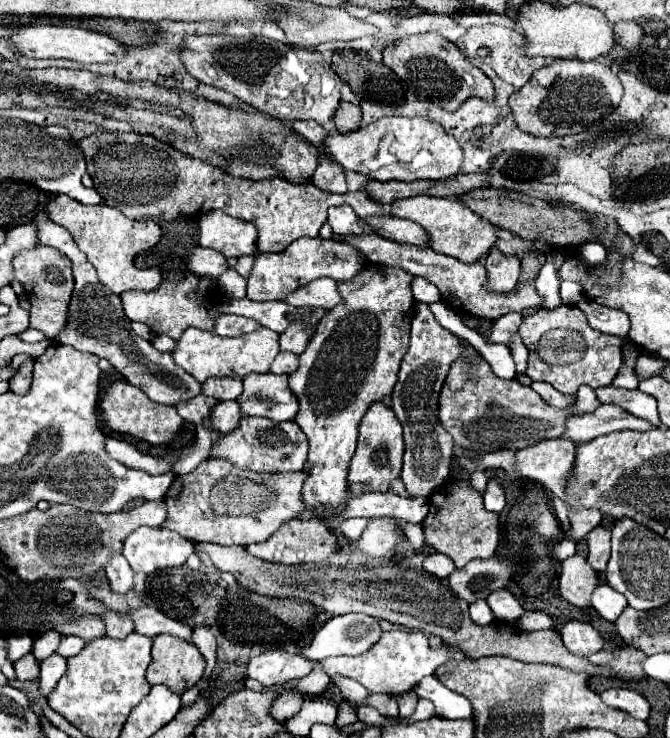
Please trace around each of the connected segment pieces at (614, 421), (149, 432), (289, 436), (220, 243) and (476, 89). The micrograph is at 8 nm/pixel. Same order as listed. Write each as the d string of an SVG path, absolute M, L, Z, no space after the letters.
M601 404L595 412L569 416L567 430L561 438L569 438L575 444L585 444L597 436L611 434L611 432L621 432L621 430L645 432L651 428L653 426L647 420L633 416L619 404Z
M119 380L119 382L113 382L105 396L101 398L101 414L103 414L103 420L107 424L107 428L111 428L113 432L119 432L119 434L129 434L129 436L135 436L139 440L145 440L153 446L159 446L159 444L171 444L181 426L183 426L183 418L177 414L177 408L175 406L163 406L163 404L155 404L153 400L149 400L145 396L145 392L141 388L135 388L133 384L127 384L125 380Z
M243 418L241 426L223 434L211 450L209 458L225 458L231 464L255 472L297 472L307 460L307 436L291 422L273 422L269 418Z
M211 210L199 218L197 226L199 246L213 248L227 260L257 252L257 228L251 222L237 220L221 210Z
M435 32L417 34L407 40L401 40L397 44L391 44L383 50L383 64L389 66L403 82L411 84L413 94L419 100L431 100L439 104L441 108L455 112L465 100L477 96L485 102L495 100L495 86L493 82L475 68L455 44L447 42Z

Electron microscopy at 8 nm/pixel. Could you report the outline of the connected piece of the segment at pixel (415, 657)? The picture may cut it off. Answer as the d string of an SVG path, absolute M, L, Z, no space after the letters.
M395 630L395 632L383 632L379 644L361 656L327 658L321 664L325 666L325 672L329 676L343 674L361 682L369 692L395 696L399 692L412 690L423 676L433 674L439 666L443 666L449 660L465 660L465 654L453 646L439 646L439 650L431 650L428 638L421 631Z

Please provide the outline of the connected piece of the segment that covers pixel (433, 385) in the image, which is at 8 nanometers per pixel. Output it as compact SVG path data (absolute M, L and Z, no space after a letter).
M419 302L415 310L415 318L411 322L411 340L409 350L401 360L399 380L393 390L393 410L401 420L403 438L405 438L405 458L401 478L409 496L431 496L439 490L449 478L449 466L453 458L453 440L451 434L445 432L437 418L437 396L443 388L443 382L449 374L451 364L465 354L471 358L473 346L459 336L445 330L429 306Z

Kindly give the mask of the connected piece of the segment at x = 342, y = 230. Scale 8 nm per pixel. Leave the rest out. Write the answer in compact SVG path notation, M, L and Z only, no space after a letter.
M349 206L329 208L327 222L333 228L335 236L351 236L351 234L363 234L365 232L361 220L355 216L353 208L349 208Z

